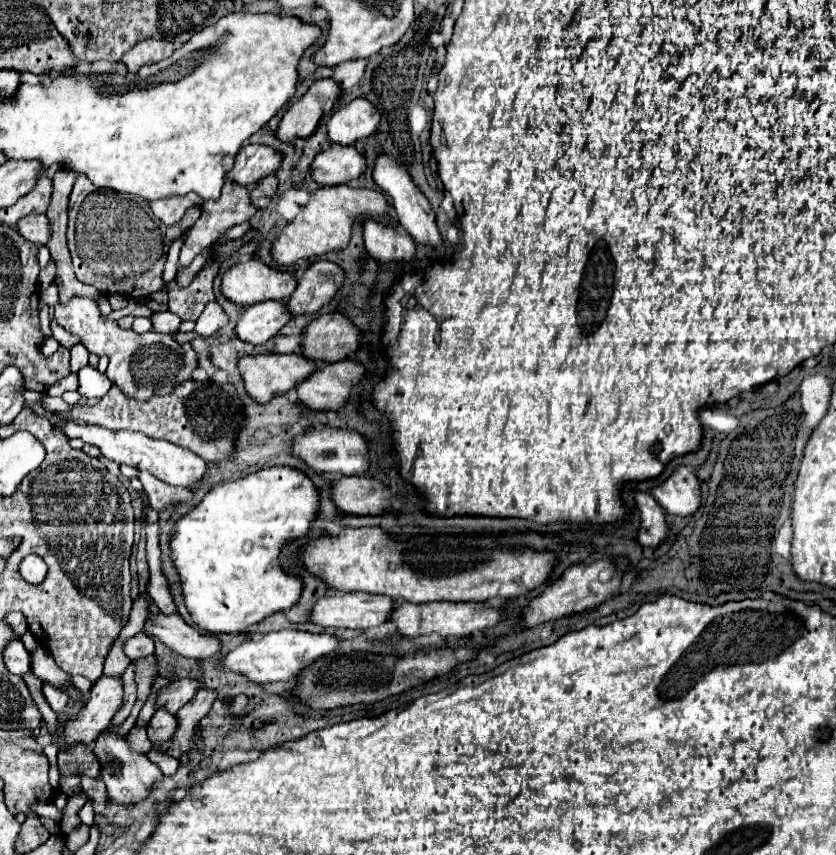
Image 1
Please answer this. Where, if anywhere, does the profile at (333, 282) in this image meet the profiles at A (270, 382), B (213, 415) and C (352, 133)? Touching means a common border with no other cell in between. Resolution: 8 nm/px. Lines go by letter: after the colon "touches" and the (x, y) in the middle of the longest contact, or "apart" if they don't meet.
A: apart
B: apart
C: apart

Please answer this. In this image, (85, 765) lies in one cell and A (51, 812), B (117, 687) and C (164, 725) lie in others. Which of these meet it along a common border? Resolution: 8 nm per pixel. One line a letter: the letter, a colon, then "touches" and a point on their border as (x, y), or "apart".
A: apart
B: touches (75, 744)
C: apart

